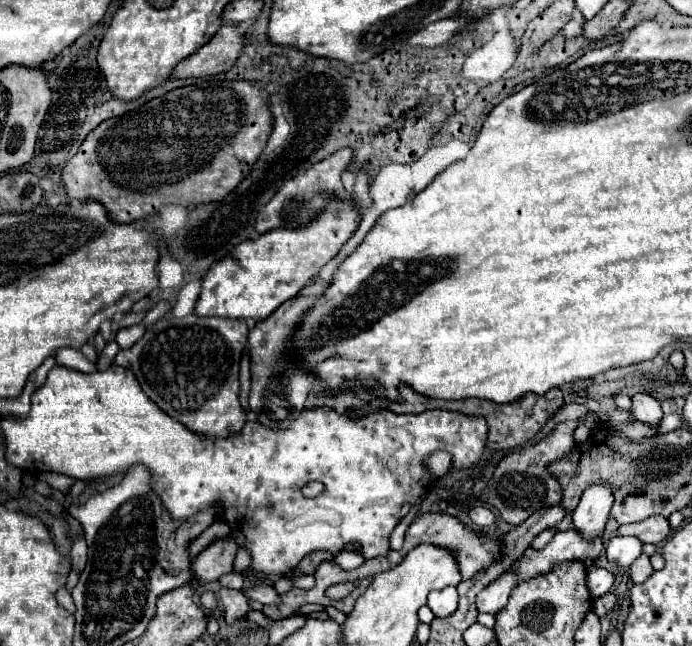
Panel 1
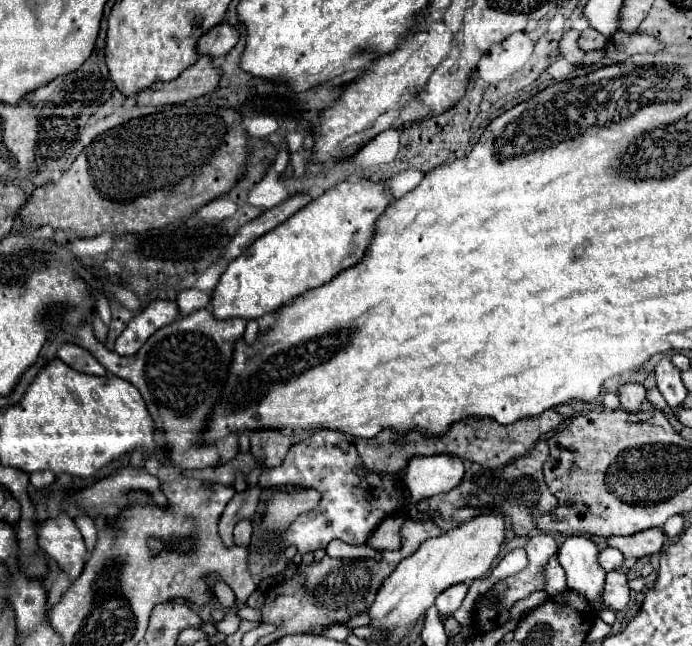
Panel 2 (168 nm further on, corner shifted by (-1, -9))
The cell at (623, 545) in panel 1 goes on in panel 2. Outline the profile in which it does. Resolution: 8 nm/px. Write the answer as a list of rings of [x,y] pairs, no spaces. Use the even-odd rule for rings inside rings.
[[[605,547],[599,551],[599,567],[603,571],[613,571],[613,569],[621,569],[621,563],[623,563],[623,553],[619,553],[617,549],[613,547]]]

